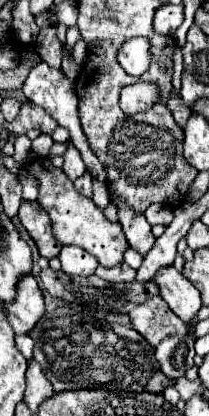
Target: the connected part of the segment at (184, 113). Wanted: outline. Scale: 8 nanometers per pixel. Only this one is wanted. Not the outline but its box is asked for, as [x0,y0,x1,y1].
[166,88,190,128]

